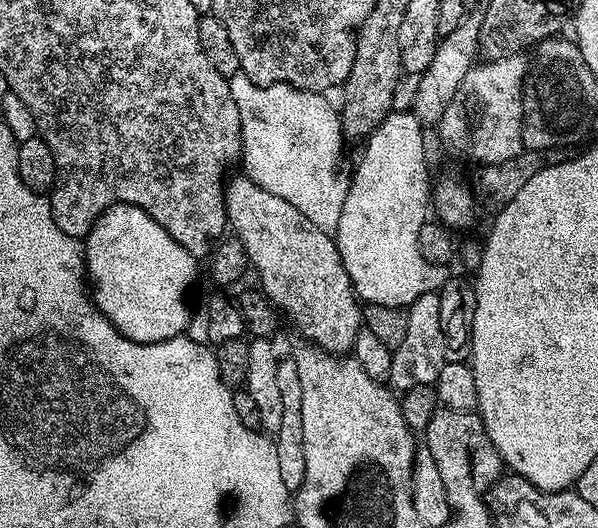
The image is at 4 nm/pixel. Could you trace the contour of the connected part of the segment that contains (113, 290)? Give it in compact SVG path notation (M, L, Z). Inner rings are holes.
M115 204L114 206L110 206L96 219L94 226L88 231L87 236L83 237L82 247L84 249L86 280L90 285L90 295L92 299L96 301L96 309L100 311L123 336L139 344L149 344L150 342L169 340L170 338L181 335L181 333L187 329L184 327L188 324L188 287L191 286L192 279L196 276L196 264L198 264L198 260L197 257L191 256L184 247L174 242L174 240L170 238L170 234L166 234L166 230L162 226L158 226L158 222L154 222L154 218L150 218L141 208L133 204Z

